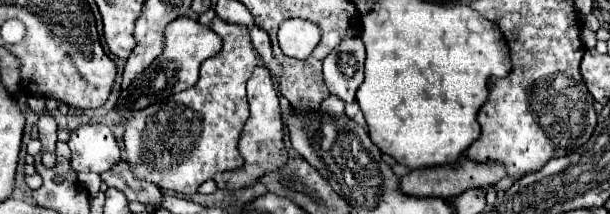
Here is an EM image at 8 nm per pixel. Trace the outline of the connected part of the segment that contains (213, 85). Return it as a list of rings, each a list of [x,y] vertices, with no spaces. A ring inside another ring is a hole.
[[[218,16],[212,20],[210,28],[222,36],[224,46],[216,56],[202,62],[198,82],[164,102],[138,110],[124,124],[126,162],[132,174],[162,190],[176,190],[184,196],[196,194],[198,186],[214,178],[218,172],[244,166],[238,142],[244,122],[248,120],[246,82],[258,64],[258,54],[246,28],[226,24]]]

